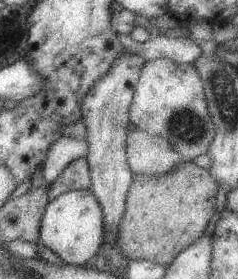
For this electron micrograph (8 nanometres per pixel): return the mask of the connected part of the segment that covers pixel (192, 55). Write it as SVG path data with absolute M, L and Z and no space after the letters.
M123 35L122 40L128 52L142 55L147 61L168 58L179 64L196 64L196 61L204 55L202 45L187 37L161 36L149 39L147 42L138 42L132 35Z

